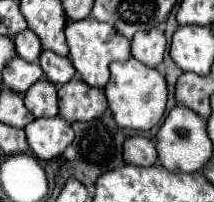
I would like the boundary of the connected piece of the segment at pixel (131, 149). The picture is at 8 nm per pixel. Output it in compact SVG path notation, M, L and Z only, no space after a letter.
M131 136L123 144L123 158L127 164L153 166L153 164L157 164L155 142L145 136Z

